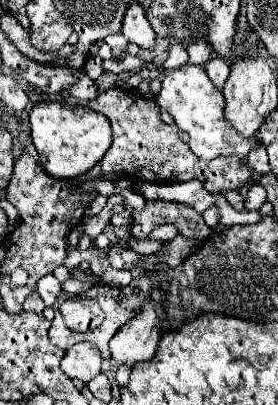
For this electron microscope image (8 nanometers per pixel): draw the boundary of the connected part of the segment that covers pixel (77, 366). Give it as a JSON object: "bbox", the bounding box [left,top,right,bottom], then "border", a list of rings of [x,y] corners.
{"bbox":[60,342,100,382],"border":[[[90,342],[74,344],[70,350],[66,350],[60,368],[68,378],[80,378],[82,382],[90,382],[100,374],[100,352]]]}

